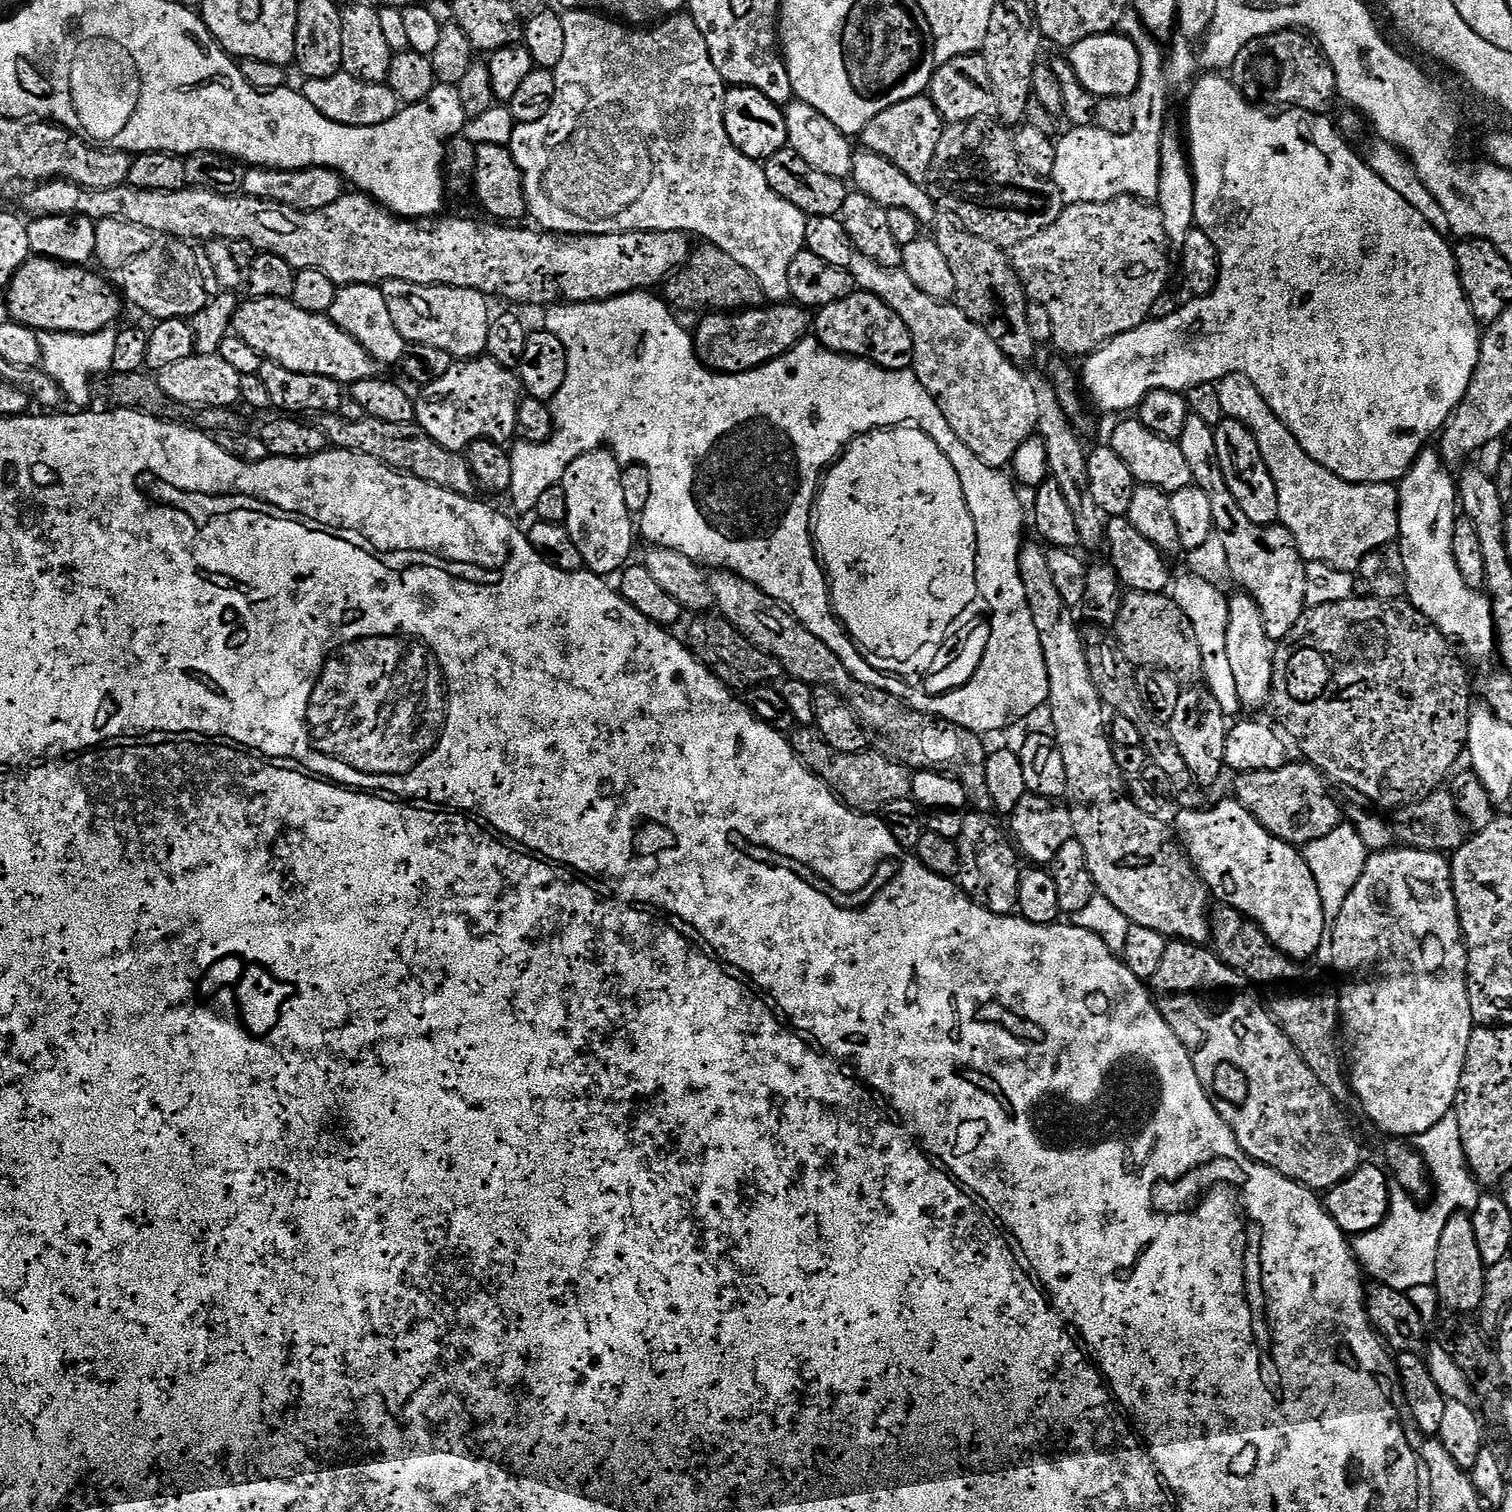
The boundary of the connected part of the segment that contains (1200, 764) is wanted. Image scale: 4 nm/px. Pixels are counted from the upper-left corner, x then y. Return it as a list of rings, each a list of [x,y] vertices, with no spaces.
[[[1185,687],[1178,698],[1174,718],[1167,721],[1166,726],[1172,731],[1174,746],[1178,746],[1182,758],[1186,758],[1190,774],[1200,785],[1209,786],[1208,784],[1214,783],[1223,772],[1226,772],[1224,755],[1230,720],[1224,715],[1222,706],[1218,706],[1218,698],[1214,698],[1214,694],[1209,692],[1207,687]]]

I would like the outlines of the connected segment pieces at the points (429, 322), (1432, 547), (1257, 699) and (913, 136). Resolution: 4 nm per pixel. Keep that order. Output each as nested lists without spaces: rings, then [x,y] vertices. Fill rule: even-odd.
[[[385,280],[382,291],[390,310],[390,319],[408,344],[446,350],[446,354],[457,361],[475,360],[487,353],[492,316],[488,312],[489,297],[483,292],[447,288],[441,284],[411,284],[401,280]]]
[[[1425,450],[1420,453],[1420,456],[1412,463],[1412,469],[1404,475],[1404,479],[1399,481],[1400,490],[1400,534],[1398,537],[1398,547],[1402,554],[1402,562],[1406,562],[1406,582],[1408,590],[1406,600],[1411,607],[1416,611],[1421,612],[1431,624],[1436,627],[1444,636],[1451,638],[1457,645],[1458,643],[1464,647],[1464,652],[1472,660],[1488,660],[1493,659],[1496,652],[1496,627],[1494,626],[1494,618],[1492,617],[1492,601],[1488,599],[1483,591],[1471,588],[1466,582],[1462,582],[1462,574],[1458,570],[1458,566],[1454,562],[1454,550],[1452,549],[1452,535],[1454,534],[1454,526],[1458,519],[1458,484],[1454,479],[1453,473],[1445,468],[1444,461],[1440,459],[1439,451]]]
[[[1247,594],[1239,595],[1233,595],[1228,602],[1226,655],[1230,657],[1230,670],[1234,670],[1234,686],[1238,686],[1240,707],[1248,710],[1260,708],[1271,701],[1277,645],[1266,634],[1262,614],[1252,597]]]
[[[927,95],[906,98],[906,102],[898,102],[898,106],[882,110],[882,114],[874,114],[874,118],[866,122],[862,133],[863,147],[898,166],[898,170],[902,170],[902,174],[914,183],[924,184],[932,170],[932,159],[945,127],[946,122]]]

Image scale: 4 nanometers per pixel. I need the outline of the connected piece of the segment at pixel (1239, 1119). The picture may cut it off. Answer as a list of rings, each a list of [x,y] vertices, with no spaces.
[[[1172,942],[1162,955],[1150,988],[1162,1018],[1170,1030],[1174,1030],[1182,1046],[1192,1053],[1192,1065],[1212,1105],[1230,1126],[1238,1146],[1251,1160],[1313,1190],[1333,1188],[1356,1172],[1362,1163],[1360,1148],[1347,1122],[1332,1112],[1338,1108],[1337,1101],[1333,1100],[1326,1086],[1318,1082],[1314,1070],[1306,1066],[1296,1047],[1289,1042],[1288,1035],[1272,1019],[1271,1011],[1260,1005],[1259,998],[1255,996],[1257,993],[1240,973],[1207,947]]]

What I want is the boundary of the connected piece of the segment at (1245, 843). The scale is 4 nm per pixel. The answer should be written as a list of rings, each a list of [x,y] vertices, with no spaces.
[[[1229,802],[1217,808],[1208,806],[1198,812],[1180,810],[1175,814],[1175,835],[1192,861],[1192,867],[1219,903],[1230,905],[1254,921],[1277,952],[1285,952],[1294,961],[1305,962],[1321,951],[1320,943],[1326,940],[1322,894],[1318,894],[1318,882],[1314,882],[1314,874],[1310,874],[1310,866],[1306,866],[1303,851],[1297,845],[1270,835],[1241,804]]]

